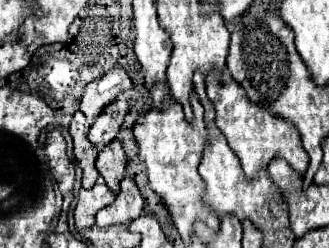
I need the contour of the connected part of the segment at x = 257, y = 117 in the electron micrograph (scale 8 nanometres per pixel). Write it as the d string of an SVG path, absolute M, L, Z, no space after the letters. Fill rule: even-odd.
M224 70L224 82L216 86L216 82L206 84L206 94L212 100L216 108L216 126L226 136L230 148L238 154L240 164L244 168L246 178L254 178L260 170L266 170L268 164L276 158L284 158L290 168L294 168L300 176L304 176L308 168L308 154L304 154L304 148L300 146L300 138L296 138L296 130L288 126L288 122L280 122L280 118L272 118L268 110L260 110L260 106L252 106L244 98L244 90L236 82L232 82L232 76L228 70Z

